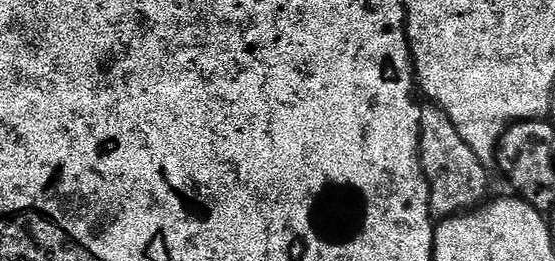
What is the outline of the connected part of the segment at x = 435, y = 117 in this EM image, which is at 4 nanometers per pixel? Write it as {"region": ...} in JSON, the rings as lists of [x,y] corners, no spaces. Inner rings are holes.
{"region":[[[432,104],[421,107],[421,167],[429,181],[429,211],[435,220],[476,210],[490,197],[490,171],[471,152],[467,140],[459,136],[459,128],[451,124],[451,116]]]}

